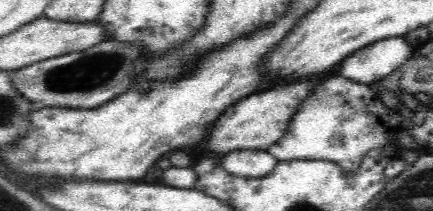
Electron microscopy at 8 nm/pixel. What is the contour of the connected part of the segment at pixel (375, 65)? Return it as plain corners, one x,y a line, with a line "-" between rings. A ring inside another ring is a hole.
389,37
380,41
376,41
372,45
366,45
362,49
348,55
346,59
340,63
339,74
336,77
344,77
352,82
360,82
362,85
368,85
388,77
400,65
406,63
412,55
414,48
406,42
404,37

